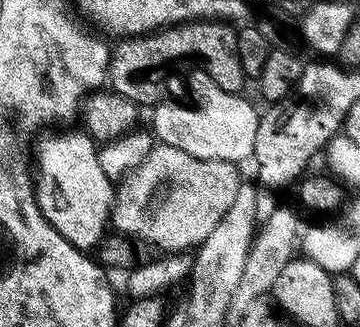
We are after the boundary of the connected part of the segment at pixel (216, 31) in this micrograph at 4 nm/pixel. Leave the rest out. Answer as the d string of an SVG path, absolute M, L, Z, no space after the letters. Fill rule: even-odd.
M205 19L202 21L183 21L181 25L169 25L163 29L157 29L155 33L146 33L131 39L124 39L119 42L120 45L111 50L108 58L108 76L107 84L111 92L122 95L126 99L135 101L137 106L155 107L165 100L164 80L168 77L168 72L175 65L186 65L193 69L201 69L210 75L214 83L226 92L241 92L246 84L246 78L242 71L242 63L238 59L238 39L236 38L236 29L233 28L227 20L224 19Z

